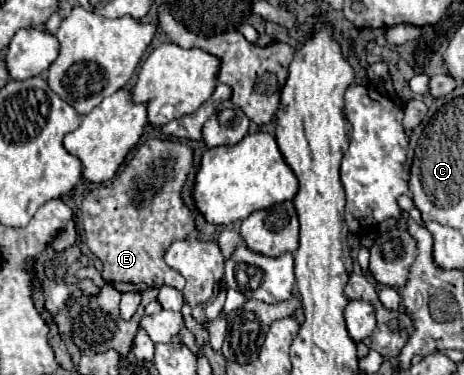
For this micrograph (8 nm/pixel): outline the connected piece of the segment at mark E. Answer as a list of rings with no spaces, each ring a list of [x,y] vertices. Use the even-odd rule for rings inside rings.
[[[156,137],[146,139],[134,151],[134,157],[128,159],[124,169],[112,181],[98,185],[84,195],[80,211],[86,231],[86,243],[90,251],[104,263],[104,271],[102,271],[104,281],[114,289],[118,289],[120,293],[124,291],[142,293],[150,287],[162,287],[162,285],[182,289],[186,285],[186,279],[176,269],[166,265],[164,253],[174,241],[186,239],[196,229],[194,213],[182,201],[182,189],[186,185],[192,167],[194,167],[194,151],[186,143],[178,139],[156,139]]]

